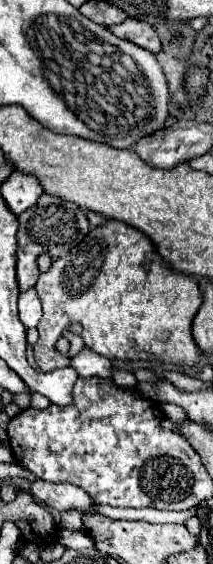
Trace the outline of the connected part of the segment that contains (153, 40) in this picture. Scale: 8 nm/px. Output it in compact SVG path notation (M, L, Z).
M126 19L124 23L120 25L112 25L110 31L116 35L116 37L122 37L122 39L130 39L132 43L148 49L150 53L158 53L162 49L162 43L160 43L160 37L158 33L154 31L152 25L144 23L144 21L138 21L138 19Z

